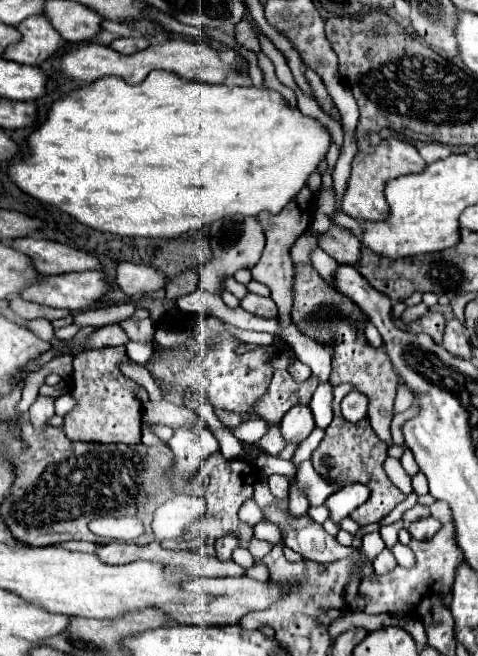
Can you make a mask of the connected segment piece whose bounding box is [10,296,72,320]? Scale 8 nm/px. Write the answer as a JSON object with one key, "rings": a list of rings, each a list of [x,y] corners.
{"rings":[[[12,296],[10,298],[10,306],[24,320],[42,318],[42,316],[48,318],[48,320],[56,320],[56,318],[64,318],[64,316],[72,314],[70,310],[58,310],[58,308],[50,308],[50,306],[40,306],[40,304],[34,304],[34,302],[26,302],[20,296]]]}

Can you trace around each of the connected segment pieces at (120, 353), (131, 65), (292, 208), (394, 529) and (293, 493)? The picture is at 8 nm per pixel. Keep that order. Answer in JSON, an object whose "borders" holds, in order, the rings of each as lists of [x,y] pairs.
{"borders":[[[[104,346],[90,348],[88,352],[76,352],[72,372],[72,394],[78,404],[70,414],[64,416],[64,432],[68,434],[68,438],[124,444],[140,442],[142,404],[138,400],[138,390],[142,386],[120,372],[122,360],[128,360],[124,346]]],[[[166,40],[164,44],[148,46],[146,50],[130,54],[130,56],[118,54],[110,46],[102,46],[102,44],[94,44],[94,42],[80,44],[78,48],[72,48],[62,56],[60,72],[66,78],[74,78],[74,80],[80,80],[86,84],[96,82],[98,78],[104,78],[104,76],[118,76],[118,78],[126,80],[128,84],[140,84],[148,76],[148,72],[152,72],[154,68],[174,72],[186,80],[202,80],[202,82],[210,82],[210,84],[224,82],[232,70],[228,64],[224,64],[220,60],[218,50],[214,50],[212,46],[208,46],[202,40]]],[[[308,194],[306,196],[306,214],[296,206],[296,202],[292,200],[280,214],[268,214],[268,212],[262,212],[256,216],[256,220],[260,222],[262,230],[264,230],[264,236],[266,236],[266,246],[264,246],[264,252],[262,252],[262,258],[260,262],[252,268],[252,278],[266,284],[272,292],[272,300],[276,302],[280,314],[278,314],[278,322],[280,326],[288,326],[292,324],[292,318],[290,318],[290,312],[292,312],[292,294],[294,294],[294,262],[292,262],[292,256],[290,256],[290,248],[292,244],[296,242],[296,238],[308,230],[310,222],[312,222],[312,216],[314,216],[314,200],[312,196]]],[[[394,522],[394,524],[388,524],[388,526],[382,526],[382,540],[386,542],[388,548],[392,548],[396,542],[398,542],[398,532],[400,528],[404,526],[404,522]]],[[[294,482],[290,484],[290,508],[288,512],[294,516],[304,516],[308,510],[308,500],[304,500],[304,494],[300,494],[300,490],[294,486]]]]}

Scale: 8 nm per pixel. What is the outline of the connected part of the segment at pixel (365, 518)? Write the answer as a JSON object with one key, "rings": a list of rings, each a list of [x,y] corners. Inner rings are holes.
{"rings":[[[344,384],[334,386],[334,420],[327,427],[325,436],[312,454],[312,464],[314,470],[326,478],[328,482],[334,482],[338,486],[348,486],[348,484],[364,484],[370,488],[370,498],[350,514],[354,522],[360,526],[366,526],[370,522],[380,522],[396,504],[400,504],[406,494],[400,492],[390,478],[386,476],[382,464],[386,460],[388,446],[376,436],[372,430],[368,418],[362,418],[358,422],[348,422],[342,412],[340,412],[340,402],[348,390]]]}

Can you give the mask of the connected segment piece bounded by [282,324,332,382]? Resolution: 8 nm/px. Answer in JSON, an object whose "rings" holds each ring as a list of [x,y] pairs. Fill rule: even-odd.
{"rings":[[[292,324],[288,328],[284,328],[284,342],[288,342],[292,346],[292,350],[296,352],[298,360],[306,366],[310,366],[310,370],[320,378],[320,382],[326,382],[332,370],[332,358],[326,350],[326,346],[318,346],[312,338],[304,336],[298,332],[298,328]]]}

